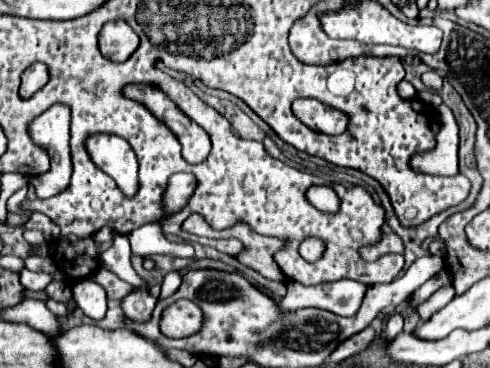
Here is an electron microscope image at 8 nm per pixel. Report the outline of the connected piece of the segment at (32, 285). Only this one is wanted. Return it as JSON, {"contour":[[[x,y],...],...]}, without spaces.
{"contour":[[[57,268],[54,275],[42,272],[20,272],[19,277],[22,285],[28,287],[30,291],[42,291],[42,289],[46,289],[46,285],[48,285],[52,279],[61,281],[62,272],[59,268]]]}

